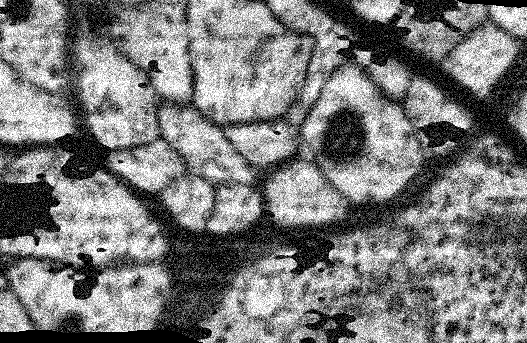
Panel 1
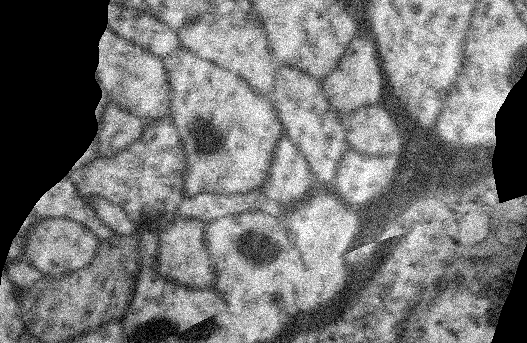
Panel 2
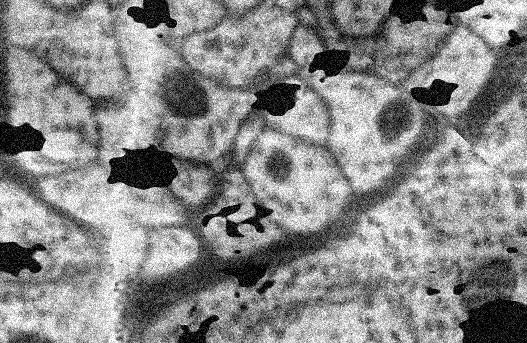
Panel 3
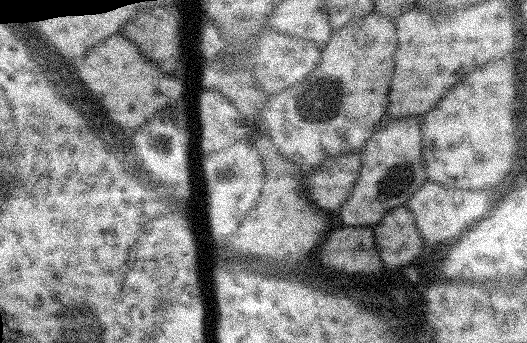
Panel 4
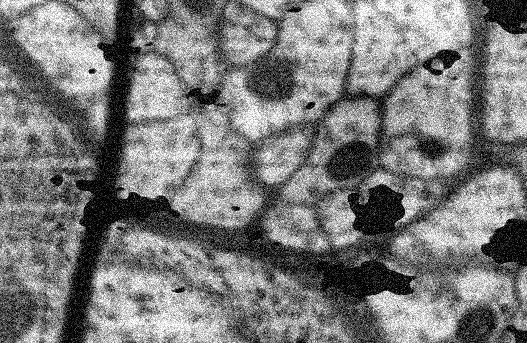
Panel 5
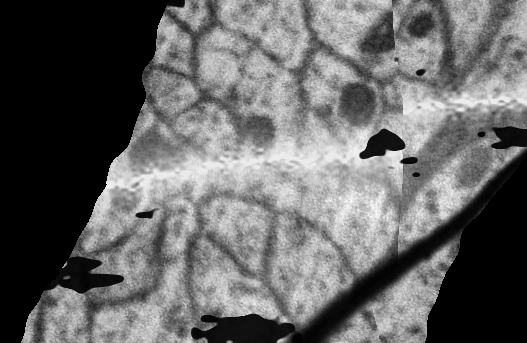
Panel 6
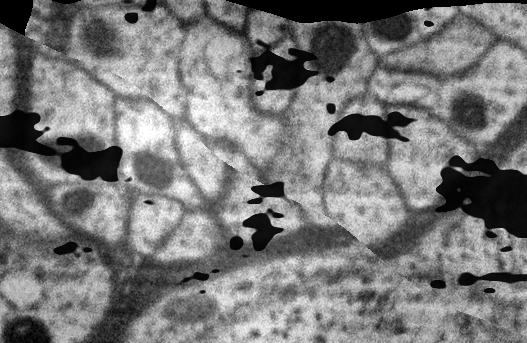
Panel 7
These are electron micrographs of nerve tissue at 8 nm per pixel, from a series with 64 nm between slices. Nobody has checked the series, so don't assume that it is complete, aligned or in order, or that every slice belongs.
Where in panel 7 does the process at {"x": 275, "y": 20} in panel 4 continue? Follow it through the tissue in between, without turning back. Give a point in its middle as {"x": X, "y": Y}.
{"x": 268, "y": 23}

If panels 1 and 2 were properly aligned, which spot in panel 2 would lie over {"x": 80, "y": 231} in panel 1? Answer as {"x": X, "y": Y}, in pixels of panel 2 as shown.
{"x": 436, "y": 47}

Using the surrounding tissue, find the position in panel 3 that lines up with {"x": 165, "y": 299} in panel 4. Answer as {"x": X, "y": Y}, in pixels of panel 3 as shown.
{"x": 400, "y": 276}

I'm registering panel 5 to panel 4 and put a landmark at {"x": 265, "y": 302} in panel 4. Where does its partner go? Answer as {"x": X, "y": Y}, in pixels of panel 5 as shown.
{"x": 208, "y": 276}

